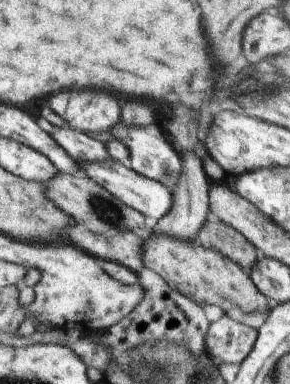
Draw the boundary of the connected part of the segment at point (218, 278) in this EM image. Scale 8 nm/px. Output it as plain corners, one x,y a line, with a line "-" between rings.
148,233
147,237
143,238
143,247
141,247
141,263
143,263
144,267
148,270
151,270
153,273
157,274
160,279
163,279
163,281
171,287
172,290
175,290
177,293
180,293
180,295
185,295
191,302
194,302
198,305
217,305
216,312
211,313
212,315
216,315
218,313
225,314
227,311
231,311
231,309
239,309
239,311
243,311
243,313
253,313
253,311
266,311
267,309
267,300
266,296
261,295
259,291
257,291
257,288
253,285
253,282
251,281
251,278
248,276
246,272
243,271
237,263
233,263
231,259
227,259
225,255
221,255
219,251
213,251
211,247
201,247
200,243
196,240
194,241
183,241
183,239
177,239
177,237
167,237
167,235
157,235
157,233

